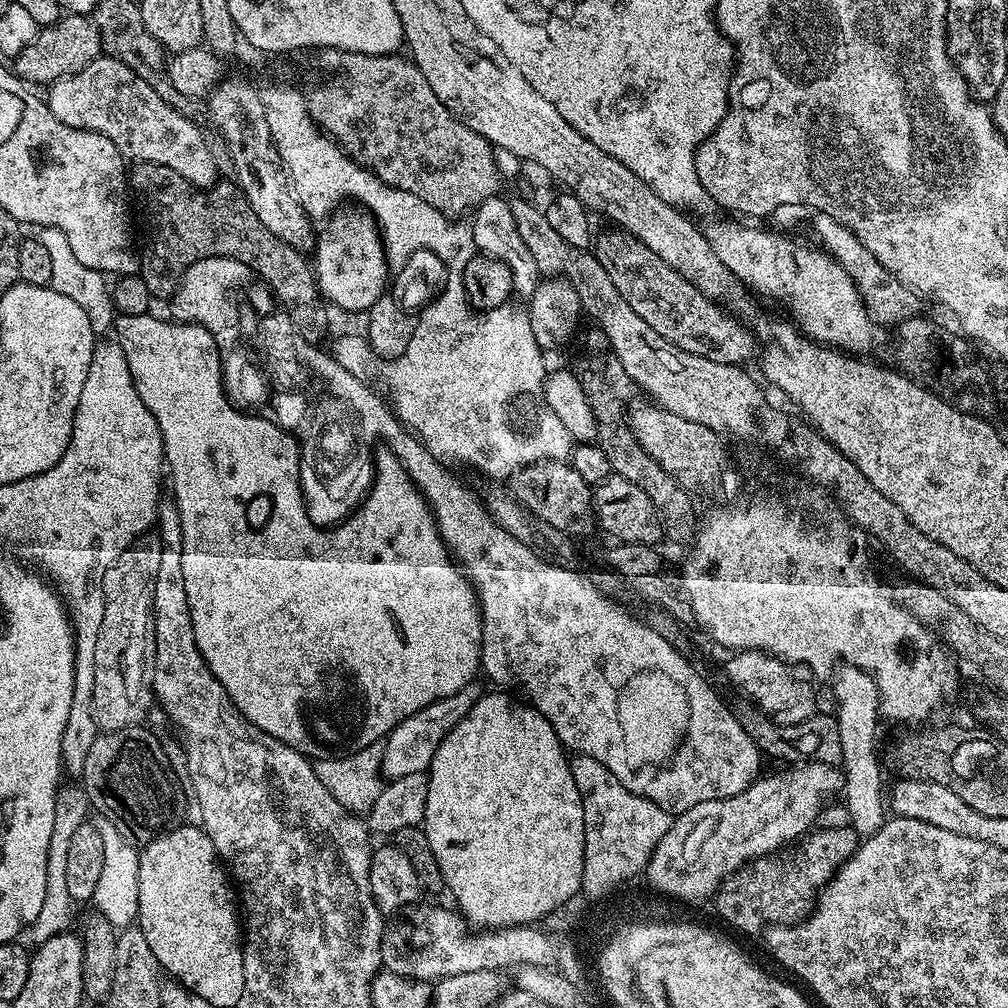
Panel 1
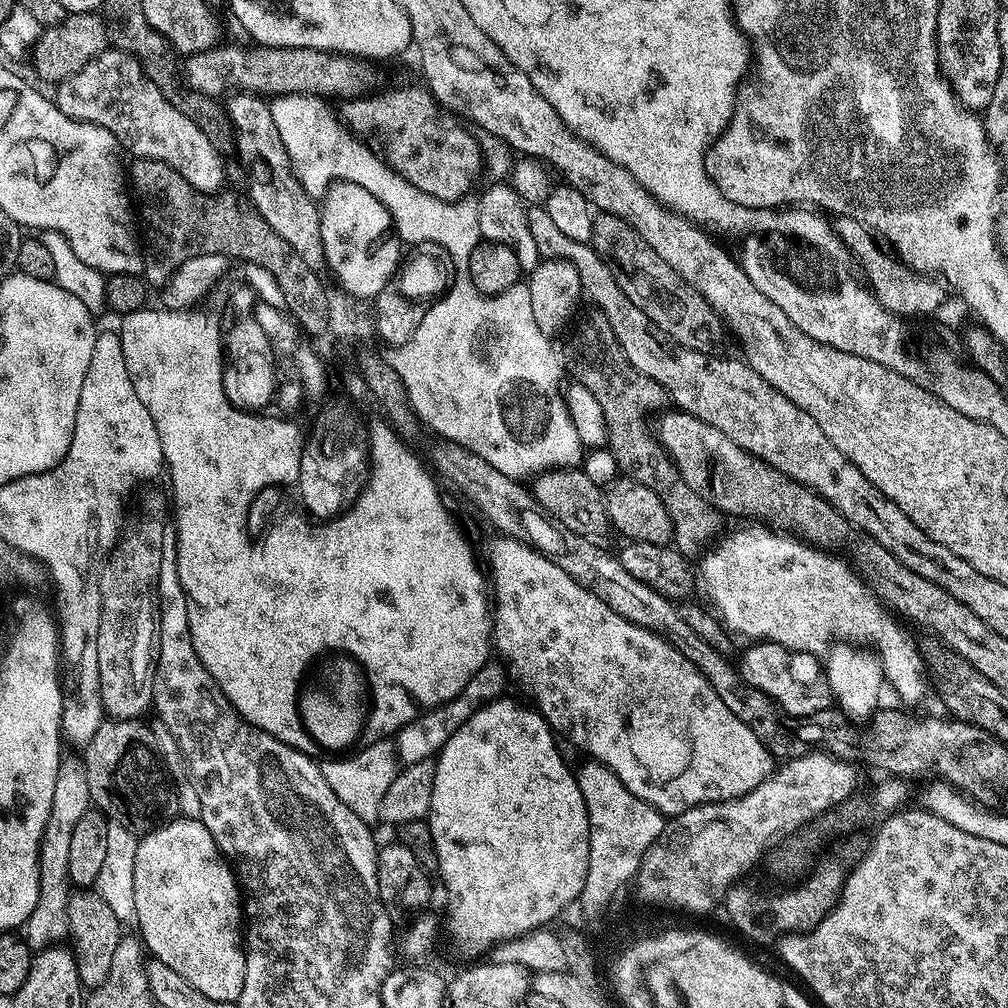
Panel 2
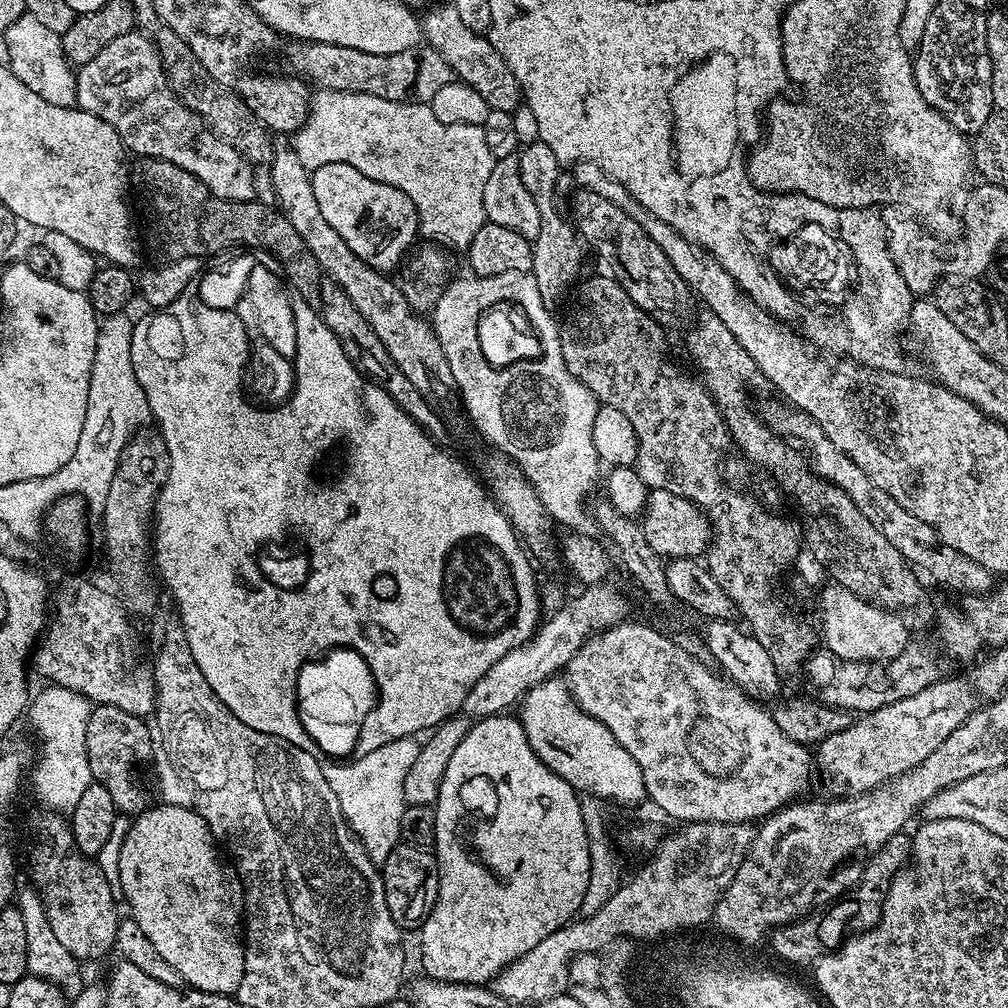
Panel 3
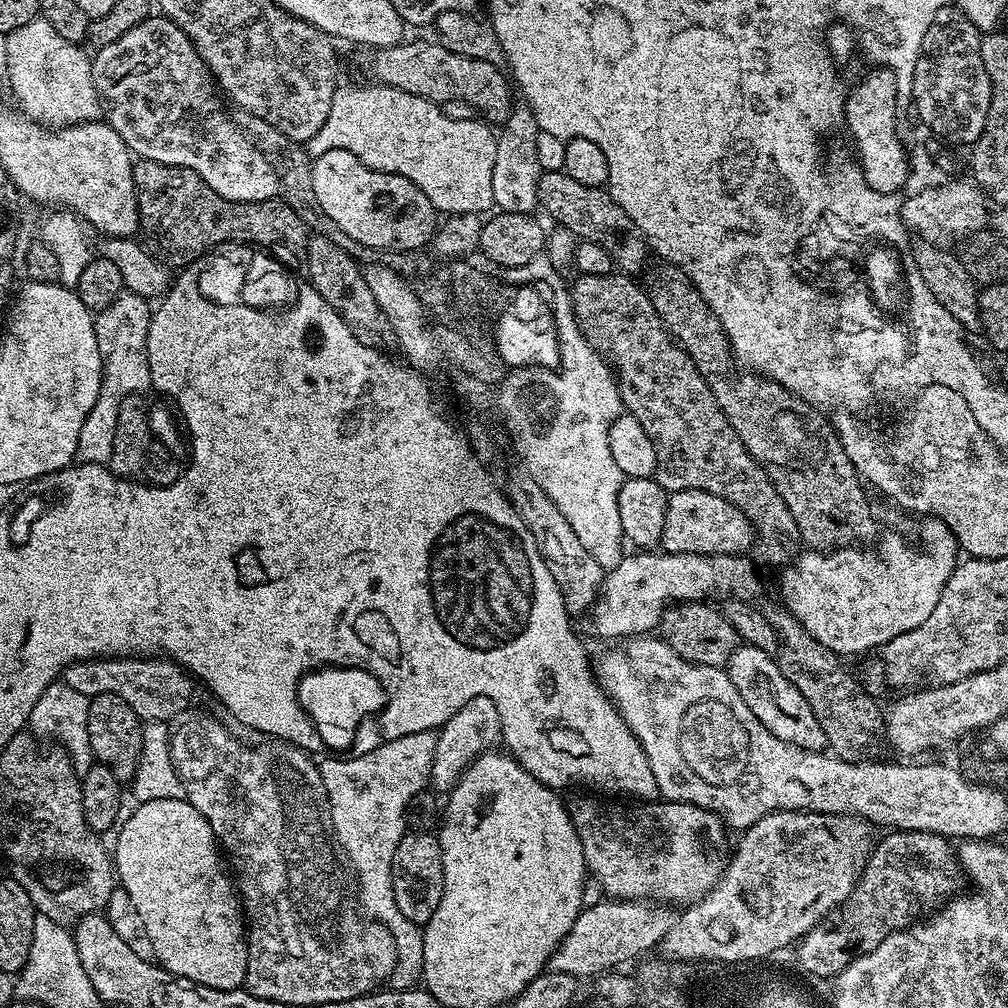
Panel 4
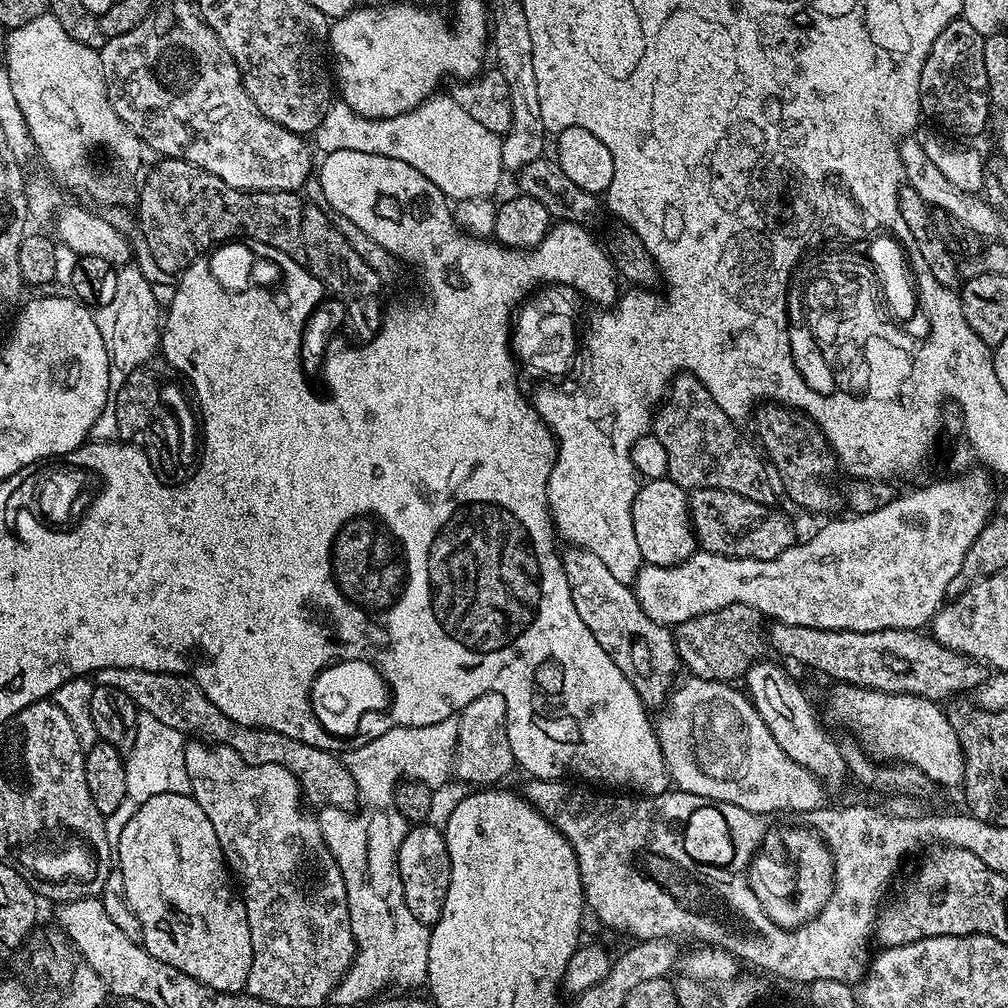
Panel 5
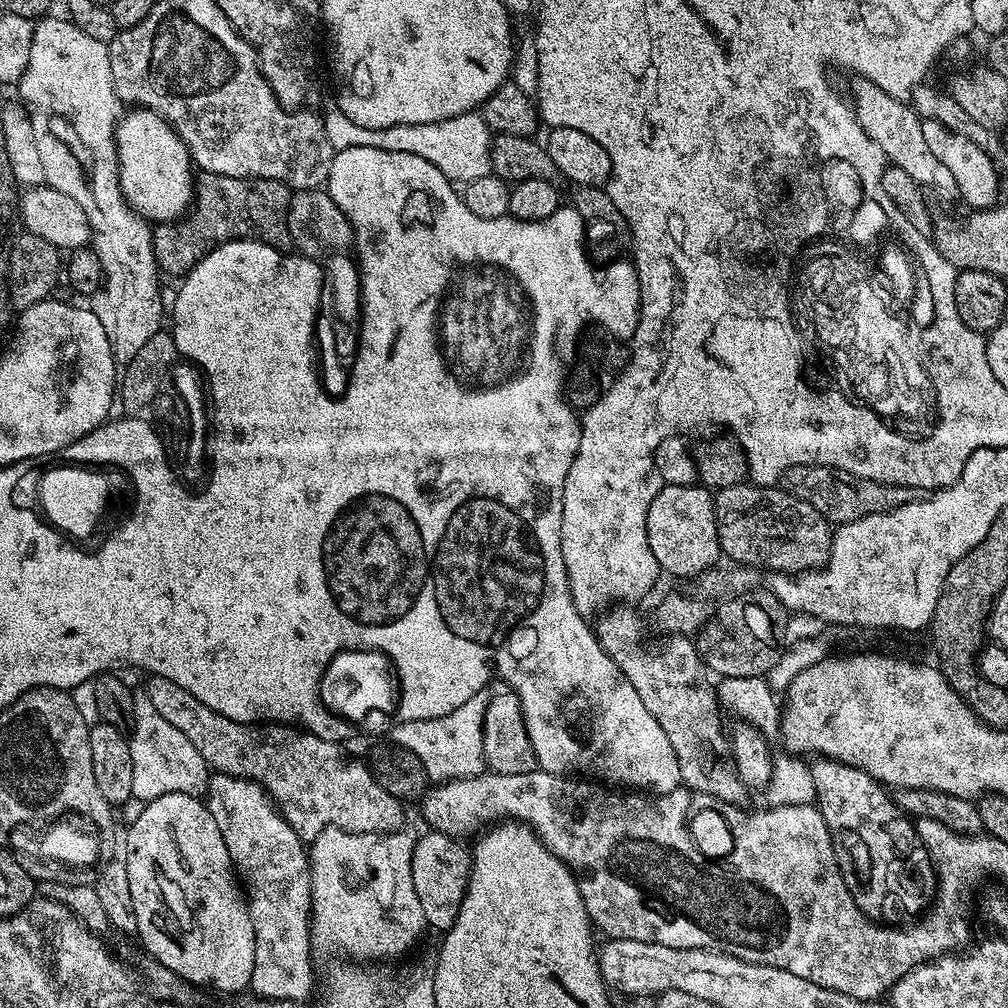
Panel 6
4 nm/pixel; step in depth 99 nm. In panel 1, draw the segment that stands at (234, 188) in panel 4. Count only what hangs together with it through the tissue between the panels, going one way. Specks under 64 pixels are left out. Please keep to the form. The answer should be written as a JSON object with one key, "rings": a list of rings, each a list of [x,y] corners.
{"rings":[[[101,54],[86,70],[55,80],[47,92],[47,106],[58,122],[110,138],[125,161],[170,166],[174,174],[182,174],[196,188],[217,183],[214,158],[210,158],[198,126],[171,108],[130,66],[112,56]]]}

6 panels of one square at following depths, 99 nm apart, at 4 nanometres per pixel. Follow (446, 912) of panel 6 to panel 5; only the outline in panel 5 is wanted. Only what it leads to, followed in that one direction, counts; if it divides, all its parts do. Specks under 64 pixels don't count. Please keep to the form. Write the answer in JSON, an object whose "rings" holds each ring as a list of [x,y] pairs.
{"rings":[[[424,822],[409,827],[397,858],[406,903],[415,918],[429,926],[439,920],[446,890],[450,886],[450,854],[446,850],[444,834],[439,827],[431,828],[430,825],[431,823]]]}

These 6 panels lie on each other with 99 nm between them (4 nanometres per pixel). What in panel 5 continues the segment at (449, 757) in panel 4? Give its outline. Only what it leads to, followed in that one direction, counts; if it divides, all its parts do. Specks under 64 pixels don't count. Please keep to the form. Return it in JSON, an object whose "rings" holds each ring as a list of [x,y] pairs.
{"rings":[[[487,692],[474,698],[458,714],[458,742],[456,743],[456,763],[454,776],[465,780],[468,786],[496,786],[517,767],[514,754],[510,750],[508,737],[508,711],[502,694]]]}

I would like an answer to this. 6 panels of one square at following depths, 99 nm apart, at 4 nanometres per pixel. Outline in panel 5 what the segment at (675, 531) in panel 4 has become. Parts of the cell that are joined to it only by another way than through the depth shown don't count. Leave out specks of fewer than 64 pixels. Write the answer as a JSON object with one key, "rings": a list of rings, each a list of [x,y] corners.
{"rings":[[[697,488],[688,498],[688,513],[697,545],[705,552],[734,558],[773,560],[792,547],[797,539],[796,532],[787,514],[778,509],[750,498],[742,498],[742,494],[717,488]]]}

